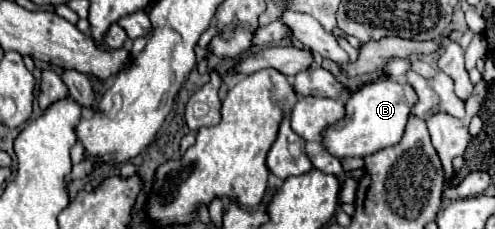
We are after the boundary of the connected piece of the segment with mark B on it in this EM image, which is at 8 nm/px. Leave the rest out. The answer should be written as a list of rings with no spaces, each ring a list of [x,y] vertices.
[[[378,79],[360,87],[346,103],[346,117],[324,131],[324,147],[338,159],[346,157],[368,157],[380,149],[396,145],[406,129],[418,95],[408,83],[392,79]]]

